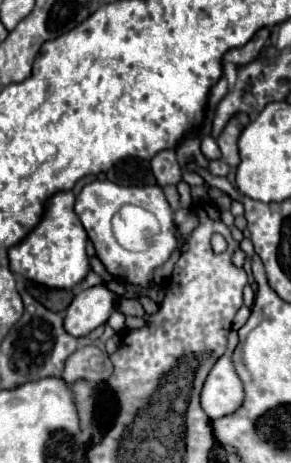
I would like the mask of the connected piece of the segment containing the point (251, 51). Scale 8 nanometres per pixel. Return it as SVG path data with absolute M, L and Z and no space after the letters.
M261 28L261 30L255 32L255 36L253 36L245 46L229 50L229 52L223 56L223 60L225 60L225 62L233 62L233 64L237 64L237 66L247 64L247 62L251 62L251 60L255 60L255 58L259 56L259 52L263 50L267 38L269 38L269 28Z

